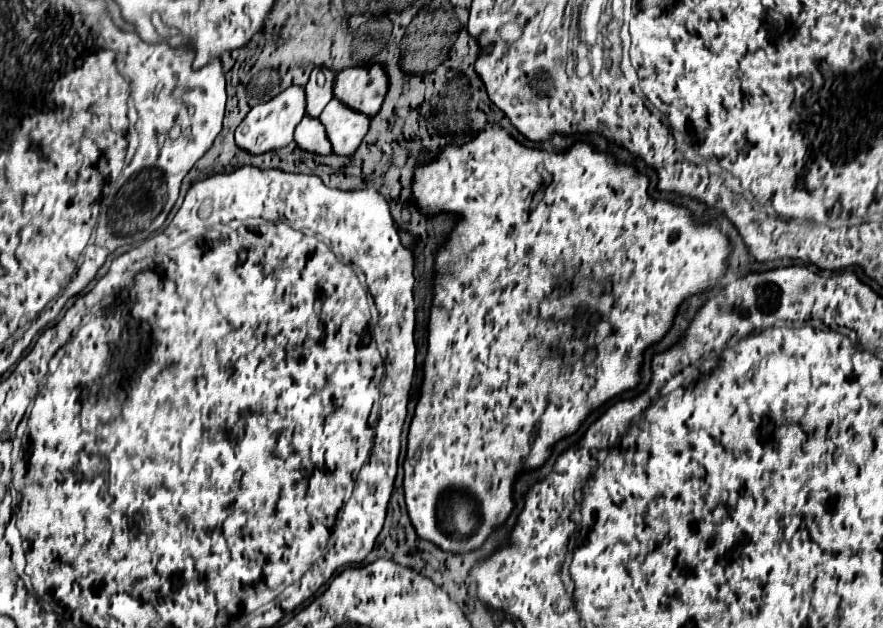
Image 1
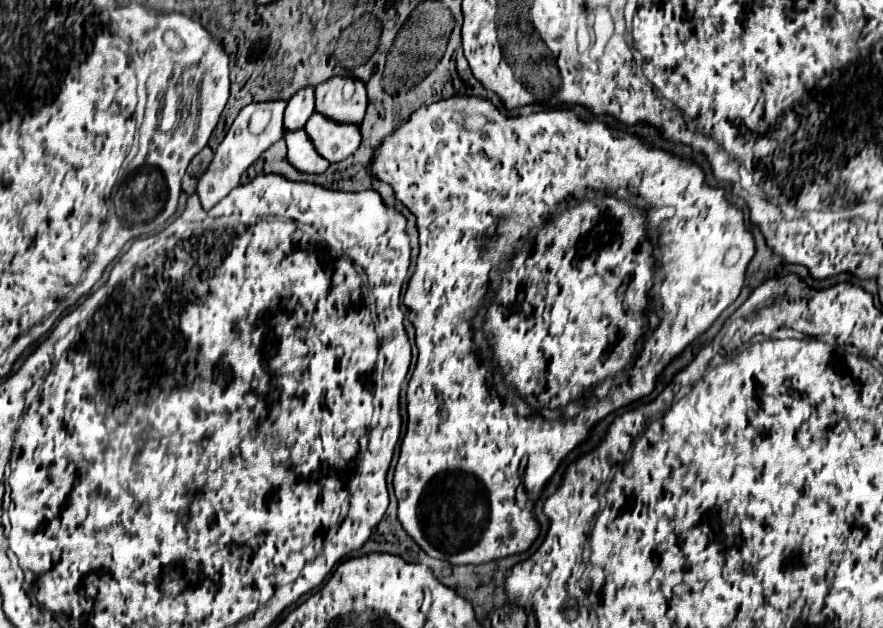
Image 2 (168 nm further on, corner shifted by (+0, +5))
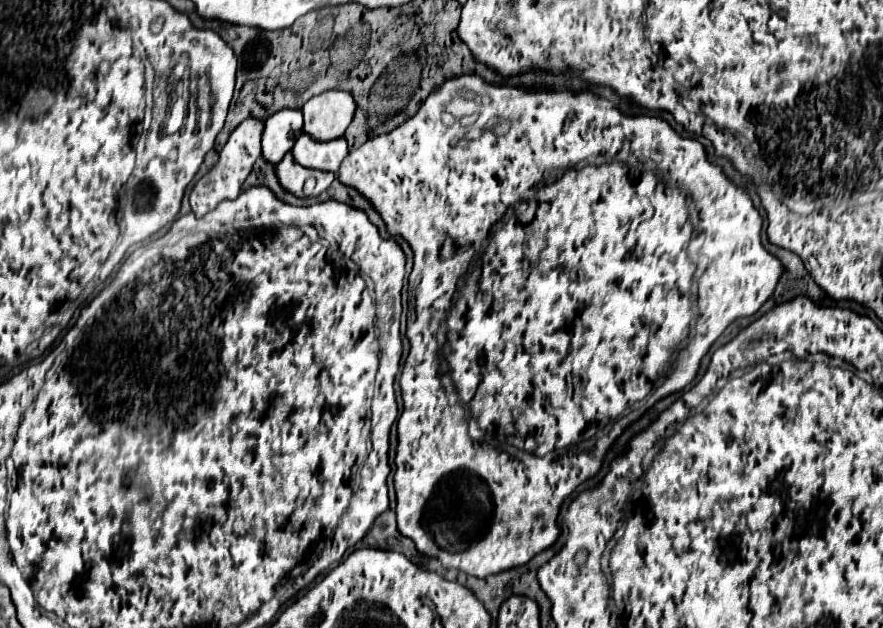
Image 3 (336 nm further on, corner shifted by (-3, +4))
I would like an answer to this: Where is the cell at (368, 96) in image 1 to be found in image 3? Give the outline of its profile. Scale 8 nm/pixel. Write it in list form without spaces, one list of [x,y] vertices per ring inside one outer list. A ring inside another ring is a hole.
[[[326,91],[312,97],[302,107],[302,131],[316,141],[332,141],[344,135],[356,111],[356,103],[348,91]]]

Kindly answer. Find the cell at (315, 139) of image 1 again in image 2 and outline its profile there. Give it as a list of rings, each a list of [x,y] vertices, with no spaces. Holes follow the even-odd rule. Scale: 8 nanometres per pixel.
[[[303,128],[287,132],[285,134],[285,142],[287,142],[287,158],[293,166],[297,166],[301,172],[325,172],[329,168],[329,162],[315,150],[313,140],[307,136],[307,132]]]

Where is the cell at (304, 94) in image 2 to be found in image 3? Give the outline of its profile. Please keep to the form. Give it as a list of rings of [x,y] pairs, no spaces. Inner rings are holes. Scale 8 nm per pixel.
[[[282,109],[264,121],[262,131],[262,157],[266,163],[280,163],[300,137],[302,115],[298,109]]]

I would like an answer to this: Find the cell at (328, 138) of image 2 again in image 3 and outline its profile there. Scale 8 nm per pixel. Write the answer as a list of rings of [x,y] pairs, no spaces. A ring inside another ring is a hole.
[[[300,135],[300,139],[292,147],[292,157],[298,165],[332,173],[338,171],[346,155],[348,155],[348,143],[344,137],[328,143],[316,143],[314,139],[308,139],[308,135]]]

